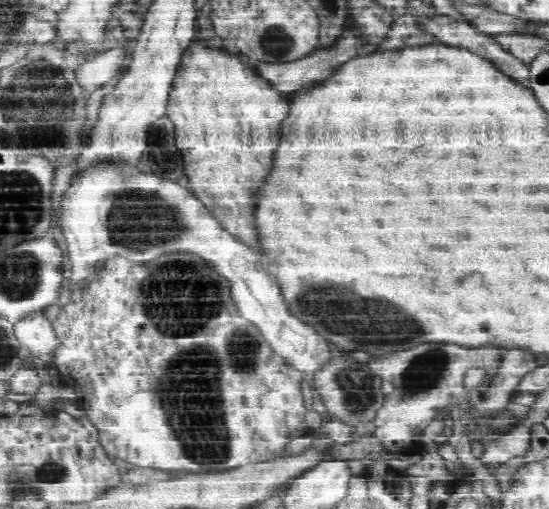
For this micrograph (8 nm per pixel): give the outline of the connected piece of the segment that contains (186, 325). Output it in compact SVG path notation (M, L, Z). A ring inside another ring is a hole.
M178 253L162 255L142 263L134 263L122 256L112 256L103 261L100 267L101 270L96 278L81 289L81 302L65 305L58 318L53 321L54 330L59 338L54 355L59 376L57 384L64 393L70 394L76 400L81 409L84 409L84 415L88 416L97 427L100 444L110 457L120 458L138 468L152 468L175 475L190 475L190 473L206 475L206 473L228 471L246 463L280 457L282 449L290 439L300 437L300 434L304 435L307 411L300 393L300 371L278 355L262 338L258 329L235 311L226 279L215 273L206 263L200 263L199 257ZM224 425L228 433L226 449L224 449L224 431L222 431Z

